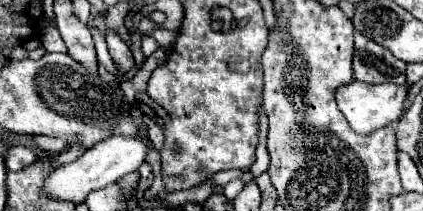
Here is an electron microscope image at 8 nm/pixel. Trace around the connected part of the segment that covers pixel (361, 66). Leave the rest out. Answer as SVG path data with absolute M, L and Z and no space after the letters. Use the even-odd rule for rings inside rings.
M354 34L354 78L366 84L404 84L406 82L406 62L392 56L380 44Z

